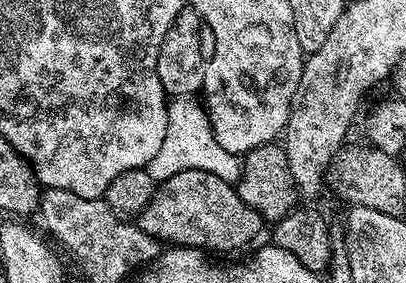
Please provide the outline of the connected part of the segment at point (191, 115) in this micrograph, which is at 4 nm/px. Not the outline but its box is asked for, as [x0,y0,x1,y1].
[147,98,241,185]

